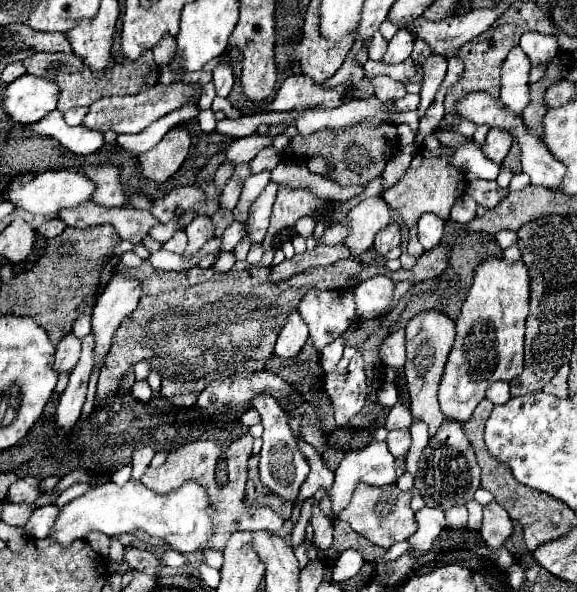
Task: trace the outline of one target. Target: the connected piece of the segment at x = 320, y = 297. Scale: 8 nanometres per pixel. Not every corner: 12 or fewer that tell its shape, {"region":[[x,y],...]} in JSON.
{"region":[[311,289],[299,313],[321,352],[355,321],[351,289]]}

